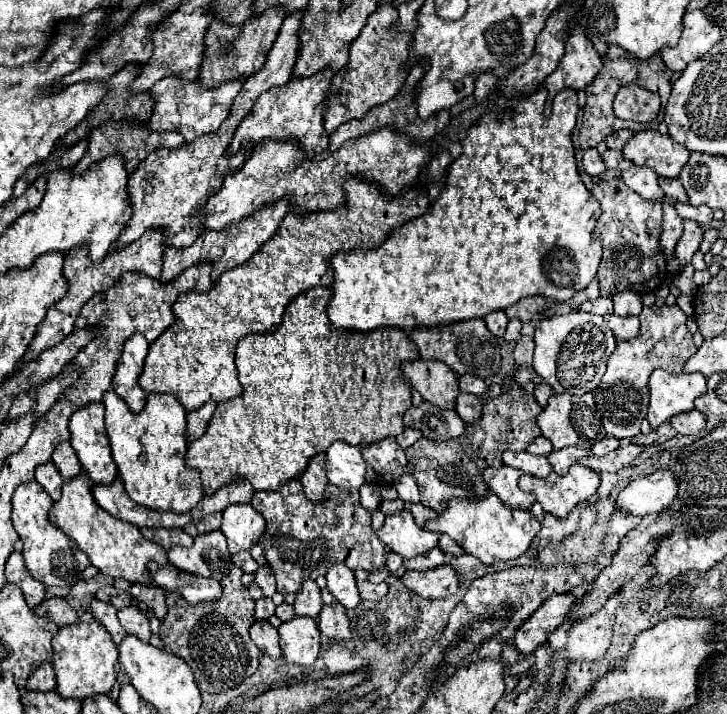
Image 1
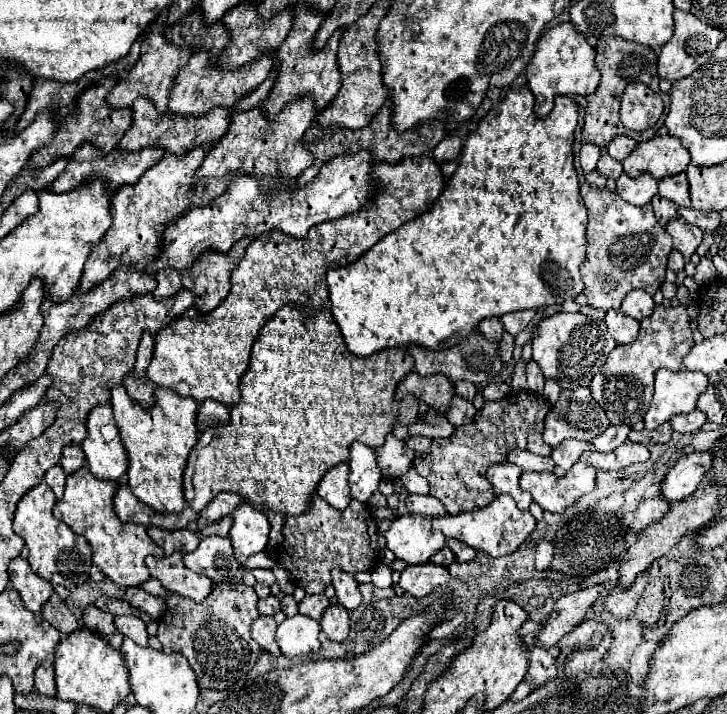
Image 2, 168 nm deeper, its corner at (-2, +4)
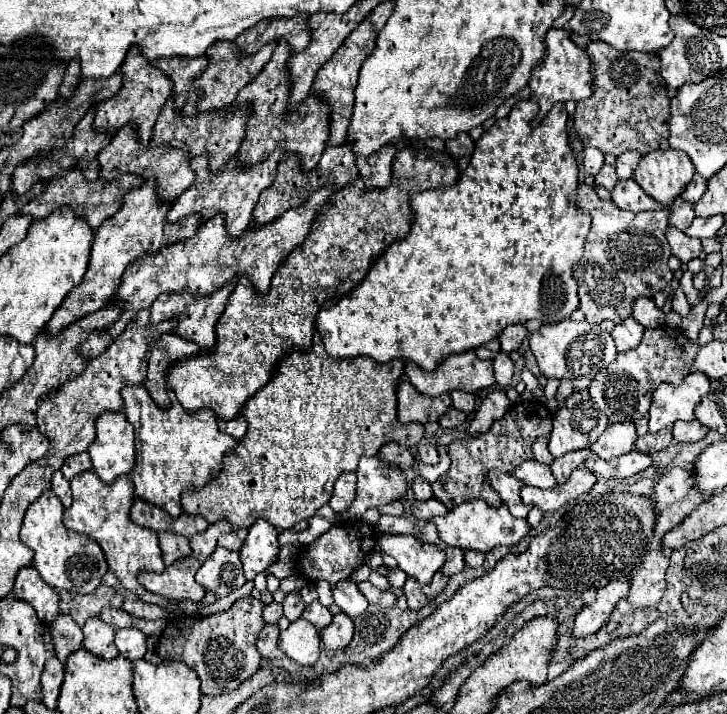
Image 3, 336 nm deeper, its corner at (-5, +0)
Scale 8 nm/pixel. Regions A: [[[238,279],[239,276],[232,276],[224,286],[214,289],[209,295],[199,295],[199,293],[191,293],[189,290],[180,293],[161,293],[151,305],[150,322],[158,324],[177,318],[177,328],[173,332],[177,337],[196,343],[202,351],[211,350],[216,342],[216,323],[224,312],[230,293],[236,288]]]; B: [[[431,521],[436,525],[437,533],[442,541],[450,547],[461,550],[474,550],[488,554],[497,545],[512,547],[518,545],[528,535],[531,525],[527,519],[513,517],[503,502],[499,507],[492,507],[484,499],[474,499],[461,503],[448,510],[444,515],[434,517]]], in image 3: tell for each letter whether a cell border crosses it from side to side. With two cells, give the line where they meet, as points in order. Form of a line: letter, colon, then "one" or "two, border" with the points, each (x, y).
A: one
B: one

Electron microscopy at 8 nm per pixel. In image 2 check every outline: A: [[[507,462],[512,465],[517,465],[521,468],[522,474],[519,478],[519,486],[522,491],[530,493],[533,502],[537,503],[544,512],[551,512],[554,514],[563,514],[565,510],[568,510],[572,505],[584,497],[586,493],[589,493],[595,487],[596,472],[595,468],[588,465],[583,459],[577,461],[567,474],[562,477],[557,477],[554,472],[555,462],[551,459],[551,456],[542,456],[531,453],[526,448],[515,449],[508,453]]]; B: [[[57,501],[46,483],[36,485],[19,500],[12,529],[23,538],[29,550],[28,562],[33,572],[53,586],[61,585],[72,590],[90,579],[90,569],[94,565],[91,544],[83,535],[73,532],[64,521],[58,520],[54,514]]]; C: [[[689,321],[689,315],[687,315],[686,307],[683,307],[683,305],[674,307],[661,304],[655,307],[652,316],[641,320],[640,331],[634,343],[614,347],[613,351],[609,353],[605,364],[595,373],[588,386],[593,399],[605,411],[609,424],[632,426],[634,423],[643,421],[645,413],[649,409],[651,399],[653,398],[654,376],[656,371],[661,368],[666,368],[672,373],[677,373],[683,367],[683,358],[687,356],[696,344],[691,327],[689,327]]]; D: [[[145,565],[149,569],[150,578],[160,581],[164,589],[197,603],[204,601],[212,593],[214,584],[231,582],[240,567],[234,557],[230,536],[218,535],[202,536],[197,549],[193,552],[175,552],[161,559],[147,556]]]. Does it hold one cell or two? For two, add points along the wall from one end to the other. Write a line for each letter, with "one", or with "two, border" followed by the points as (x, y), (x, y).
A: two, border (522, 472), (538, 471), (553, 472)
B: one
C: one
D: two, border (184, 554), (182, 560), (188, 568), (207, 576), (214, 583)

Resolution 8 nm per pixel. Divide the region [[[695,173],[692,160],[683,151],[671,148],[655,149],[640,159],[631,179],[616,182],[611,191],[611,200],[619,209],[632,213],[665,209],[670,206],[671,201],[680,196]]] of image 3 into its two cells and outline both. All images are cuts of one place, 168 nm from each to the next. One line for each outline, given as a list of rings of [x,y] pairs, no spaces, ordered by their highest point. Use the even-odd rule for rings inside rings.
[[[655,149],[643,156],[631,179],[656,201],[668,207],[695,174],[692,160],[675,149]]]
[[[634,179],[618,180],[611,192],[612,202],[623,211],[640,213],[641,211],[655,211],[666,208],[663,203],[647,195]]]

